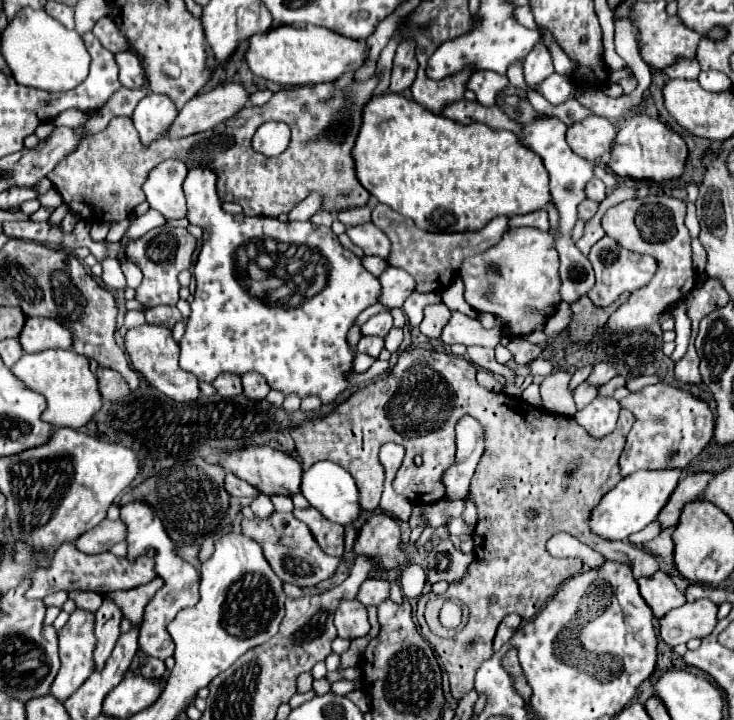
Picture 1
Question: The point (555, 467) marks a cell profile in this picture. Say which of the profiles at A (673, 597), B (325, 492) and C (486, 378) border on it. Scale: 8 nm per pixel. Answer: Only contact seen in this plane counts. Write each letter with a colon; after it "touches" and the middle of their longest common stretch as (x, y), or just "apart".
A: touches (648, 575)
B: touches (345, 470)
C: touches (483, 386)

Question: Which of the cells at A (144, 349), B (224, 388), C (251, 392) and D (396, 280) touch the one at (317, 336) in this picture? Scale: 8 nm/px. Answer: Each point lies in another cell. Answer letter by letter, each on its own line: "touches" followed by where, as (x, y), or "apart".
A: touches (183, 367)
B: touches (225, 372)
C: touches (261, 376)
D: touches (380, 289)

